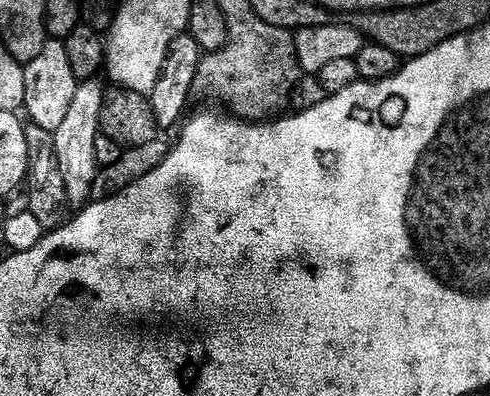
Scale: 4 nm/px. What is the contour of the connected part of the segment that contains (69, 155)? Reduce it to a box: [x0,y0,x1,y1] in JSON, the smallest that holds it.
[54,79,106,207]

